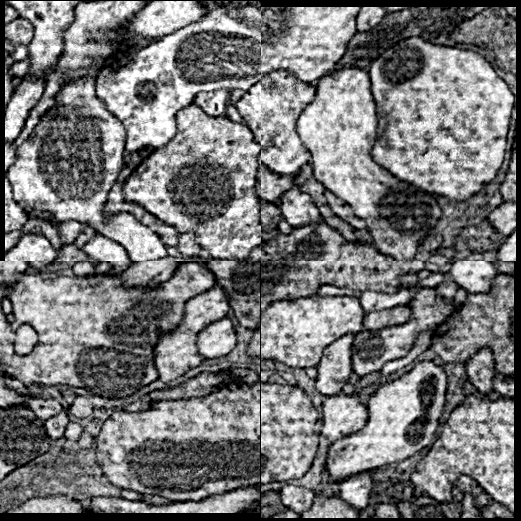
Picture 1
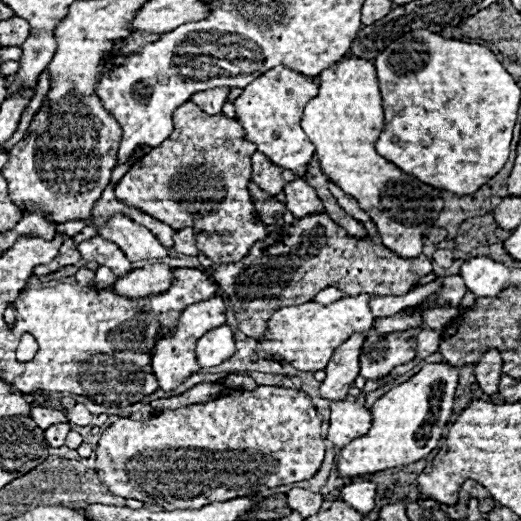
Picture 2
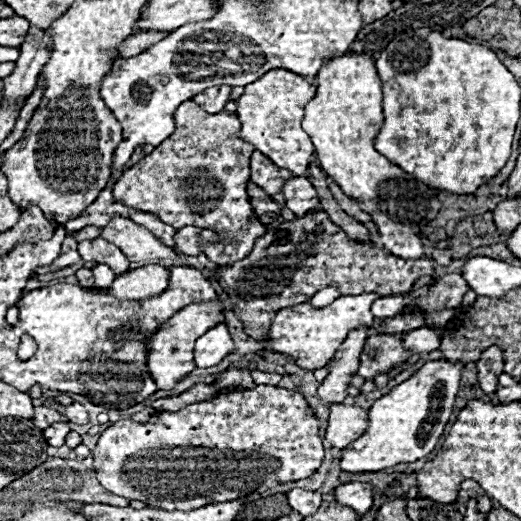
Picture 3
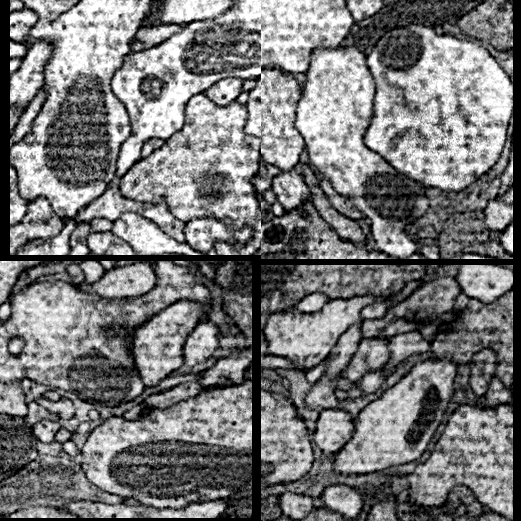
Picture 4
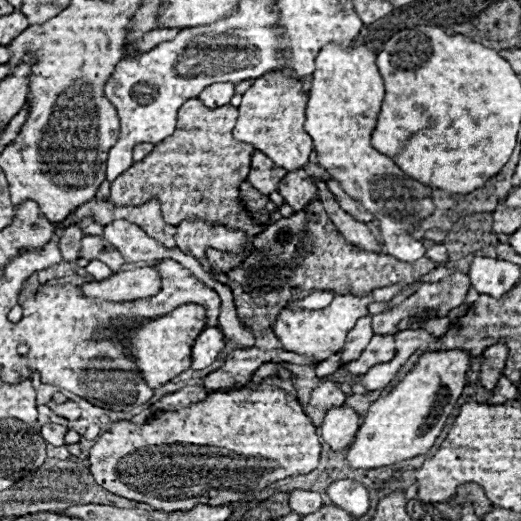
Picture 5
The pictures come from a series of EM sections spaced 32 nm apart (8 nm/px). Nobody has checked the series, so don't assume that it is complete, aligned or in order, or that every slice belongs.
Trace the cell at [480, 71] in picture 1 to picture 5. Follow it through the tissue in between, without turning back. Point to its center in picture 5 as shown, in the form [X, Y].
[451, 114]

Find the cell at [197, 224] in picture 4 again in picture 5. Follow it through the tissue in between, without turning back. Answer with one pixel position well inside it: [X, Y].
[194, 238]

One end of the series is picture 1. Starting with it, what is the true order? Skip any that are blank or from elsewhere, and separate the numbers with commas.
1, 2, 3, 4, 5

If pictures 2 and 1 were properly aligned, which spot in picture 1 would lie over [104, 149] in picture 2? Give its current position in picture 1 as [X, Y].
[109, 150]

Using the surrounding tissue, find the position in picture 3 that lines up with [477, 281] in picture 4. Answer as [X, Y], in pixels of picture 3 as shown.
[486, 277]

